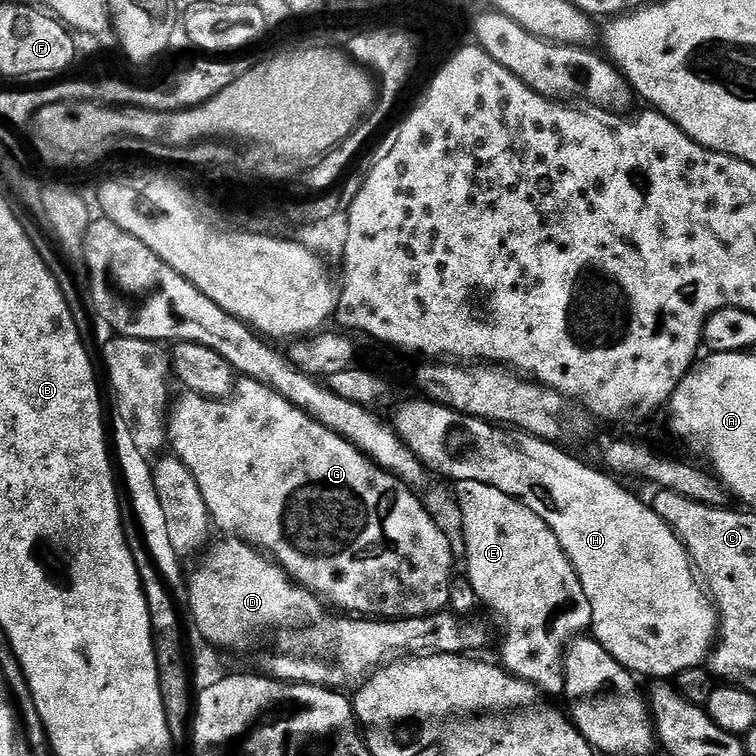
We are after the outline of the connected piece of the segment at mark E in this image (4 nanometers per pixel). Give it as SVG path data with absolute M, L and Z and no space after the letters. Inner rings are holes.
M462 480L455 485L454 497L458 506L461 508L462 537L464 536L464 560L468 563L468 584L472 587L473 594L476 595L490 611L497 612L497 614L500 615L501 622L504 623L503 667L507 668L513 676L519 677L520 680L527 680L528 683L536 685L541 693L549 692L550 695L559 697L564 690L564 657L566 655L566 649L573 640L583 637L592 627L590 602L586 598L586 590L582 590L582 582L578 578L578 574L574 570L570 558L562 550L562 546L558 542L554 530L550 530L550 526L546 526L546 522L542 522L542 518L538 518L538 514L534 514L534 510L527 508L521 500L515 500L512 496L502 494L502 490L498 490L494 486L483 484L482 482Z

